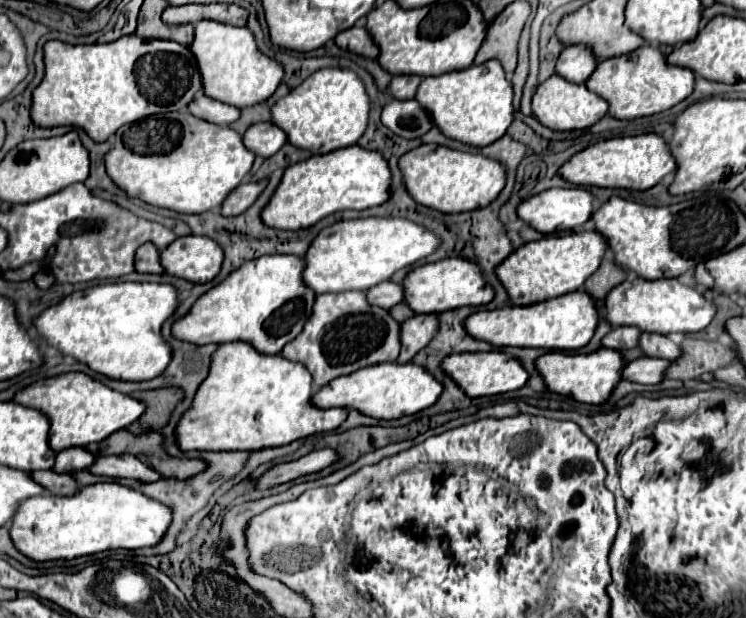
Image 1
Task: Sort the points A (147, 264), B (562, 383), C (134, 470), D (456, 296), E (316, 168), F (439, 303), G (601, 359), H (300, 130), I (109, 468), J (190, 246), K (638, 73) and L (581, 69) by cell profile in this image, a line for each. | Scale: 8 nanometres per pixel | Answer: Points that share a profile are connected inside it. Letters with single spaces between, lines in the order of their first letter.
A
B G
C I
D F
E
H
J
K
L

